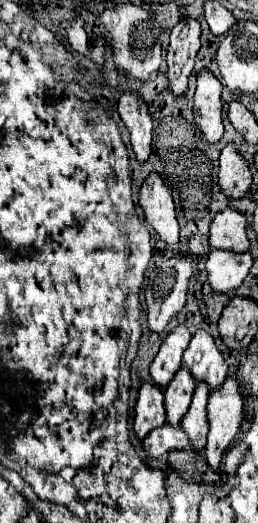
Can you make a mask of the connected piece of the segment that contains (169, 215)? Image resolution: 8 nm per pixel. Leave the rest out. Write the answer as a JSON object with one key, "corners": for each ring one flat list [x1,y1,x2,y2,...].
{"corners":[[152,172,140,190,140,206,144,210,146,220,154,226,158,236,168,244,178,244,178,222,176,222,176,206,170,192,170,186,164,178]]}

